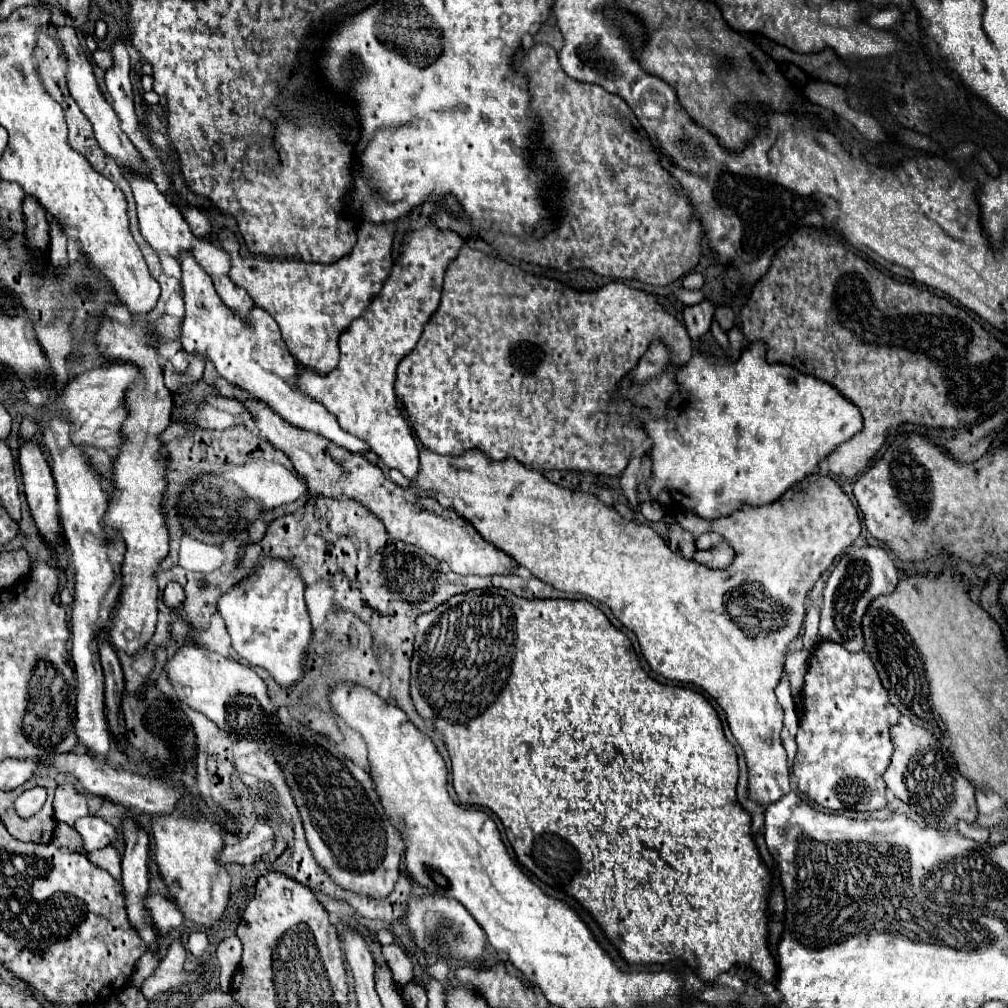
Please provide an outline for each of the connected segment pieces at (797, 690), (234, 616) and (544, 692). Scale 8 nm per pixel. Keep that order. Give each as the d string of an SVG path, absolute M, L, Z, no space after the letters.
M789 649L787 661L785 661L785 673L789 677L789 685L791 685L791 693L795 697L797 709L801 709L801 691L803 691L803 677L807 673L807 667L809 667L809 651Z
M265 559L255 577L235 585L219 599L219 613L227 623L233 649L249 661L269 671L279 687L289 689L305 675L305 659L311 641L311 621L305 607L305 583L285 561Z
M481 589L481 591L471 591L471 593L463 593L463 595L455 595L451 597L445 605L439 605L437 609L433 609L431 613L423 613L417 619L417 639L415 639L415 655L411 661L411 697L415 703L415 709L419 711L419 715L423 719L435 721L435 727L445 735L445 745L447 751L451 755L451 763L453 763L453 787L457 791L457 797L461 803L471 803L471 805L481 805L491 809L503 823L505 831L507 831L507 839L519 859L519 863L529 869L539 881L547 881L553 883L557 889L561 889L563 893L571 895L575 901L579 901L583 905L583 909L587 909L591 913L591 917L597 921L597 925L603 929L605 937L617 947L619 955L627 961L627 963L669 963L669 961L681 961L687 967L691 967L699 979L703 979L705 983L715 983L715 979L721 973L731 973L731 971L743 971L743 969L751 969L761 983L773 983L777 967L775 967L775 959L769 951L769 895L771 895L771 869L767 865L763 865L761 855L753 843L751 837L751 815L741 807L741 803L737 801L737 779L739 779L739 765L737 765L737 753L735 747L725 739L723 735L723 725L717 717L717 711L711 707L711 703L699 695L693 689L685 689L685 687L673 687L673 685L665 685L665 683L657 683L653 681L639 665L639 659L631 647L631 641L625 633L621 633L619 629L615 629L611 625L611 621L605 617L605 613L597 607L593 607L589 601L569 601L569 599L521 599L515 597L509 591L503 589Z

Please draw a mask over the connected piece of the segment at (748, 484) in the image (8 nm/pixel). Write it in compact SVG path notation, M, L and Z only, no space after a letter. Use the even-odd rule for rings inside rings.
M753 343L749 345L739 361L733 363L723 363L723 367L711 367L711 363L707 363L705 351L697 353L691 357L691 361L677 369L677 381L681 385L679 392L670 399L668 408L668 418L653 419L653 417L645 417L645 429L649 433L649 437L653 439L653 449L649 453L651 457L651 471L653 471L653 485L651 485L651 495L669 511L681 511L681 507L685 511L693 511L695 515L703 517L703 519L719 519L719 517L727 517L733 511L741 509L743 505L765 505L775 501L777 497L781 497L789 487L793 487L795 483L799 483L801 479L805 479L807 475L811 475L819 461L825 459L829 453L833 453L841 443L849 441L855 433L859 433L863 429L863 417L861 411L849 401L845 399L835 387L827 385L825 381L811 377L811 375L803 375L797 369L789 367L789 365L771 365L765 359L765 345L763 343Z

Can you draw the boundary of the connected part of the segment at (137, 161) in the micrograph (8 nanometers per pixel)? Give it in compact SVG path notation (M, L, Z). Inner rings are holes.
M61 25L61 27L57 27L57 39L61 41L63 51L65 51L65 55L67 55L67 65L69 65L69 69L67 69L67 87L69 87L69 93L71 93L73 99L77 101L79 109L83 111L83 115L91 121L93 131L95 131L95 139L99 141L101 149L103 149L109 157L117 159L121 165L133 167L135 171L141 169L143 159L139 157L137 149L131 145L129 137L125 137L125 133L121 131L121 127L119 127L119 117L115 115L113 107L107 103L107 99L105 99L103 93L99 91L99 85L97 85L97 81L95 81L93 67L91 67L91 63L89 63L85 51L81 49L77 31L75 31L71 25Z

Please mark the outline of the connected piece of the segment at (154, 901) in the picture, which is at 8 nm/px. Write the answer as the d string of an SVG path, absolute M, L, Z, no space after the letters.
M149 891L149 897L145 901L149 901L149 913L151 913L157 929L161 929L161 935L167 935L169 929L179 927L183 923L183 917L181 917L181 911L177 909L177 905L173 905L163 895Z

